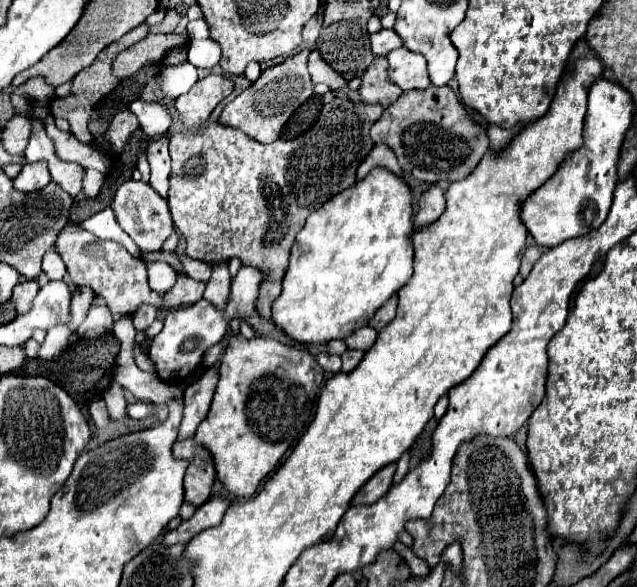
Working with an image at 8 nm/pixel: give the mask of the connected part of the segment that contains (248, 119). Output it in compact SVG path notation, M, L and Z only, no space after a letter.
M304 48L296 56L284 60L282 64L266 68L248 90L244 90L240 96L236 96L222 110L220 124L242 128L248 136L252 136L254 140L258 140L262 144L274 142L280 136L288 118L294 114L294 110L314 94L314 84L310 80L308 66L306 66L310 52L312 52L312 48Z

